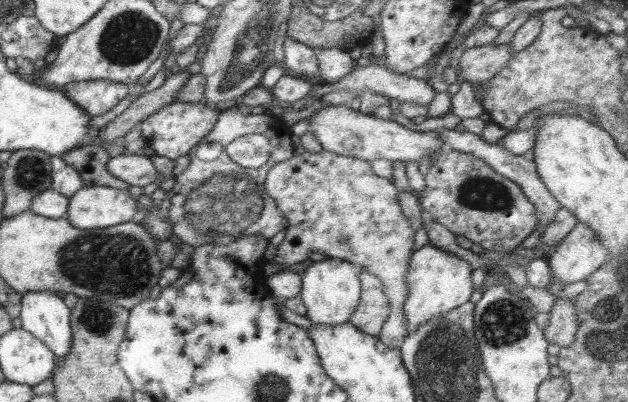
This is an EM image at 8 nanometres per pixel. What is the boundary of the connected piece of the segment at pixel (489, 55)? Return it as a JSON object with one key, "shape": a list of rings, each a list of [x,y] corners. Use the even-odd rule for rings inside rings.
{"shape":[[[489,43],[479,47],[467,48],[459,56],[460,76],[472,84],[489,81],[502,70],[513,57],[510,44]]]}

